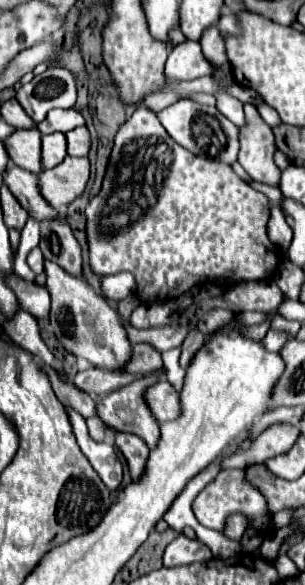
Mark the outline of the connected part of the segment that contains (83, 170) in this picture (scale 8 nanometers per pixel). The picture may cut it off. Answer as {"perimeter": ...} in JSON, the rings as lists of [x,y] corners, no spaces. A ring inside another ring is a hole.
{"perimeter":[[[68,156],[56,168],[44,170],[40,174],[40,192],[50,202],[50,206],[54,206],[56,210],[64,210],[72,200],[76,200],[76,198],[82,196],[82,192],[86,190],[88,180],[90,180],[90,160],[88,160],[88,156],[84,156],[84,158],[72,158],[72,156]]]}

